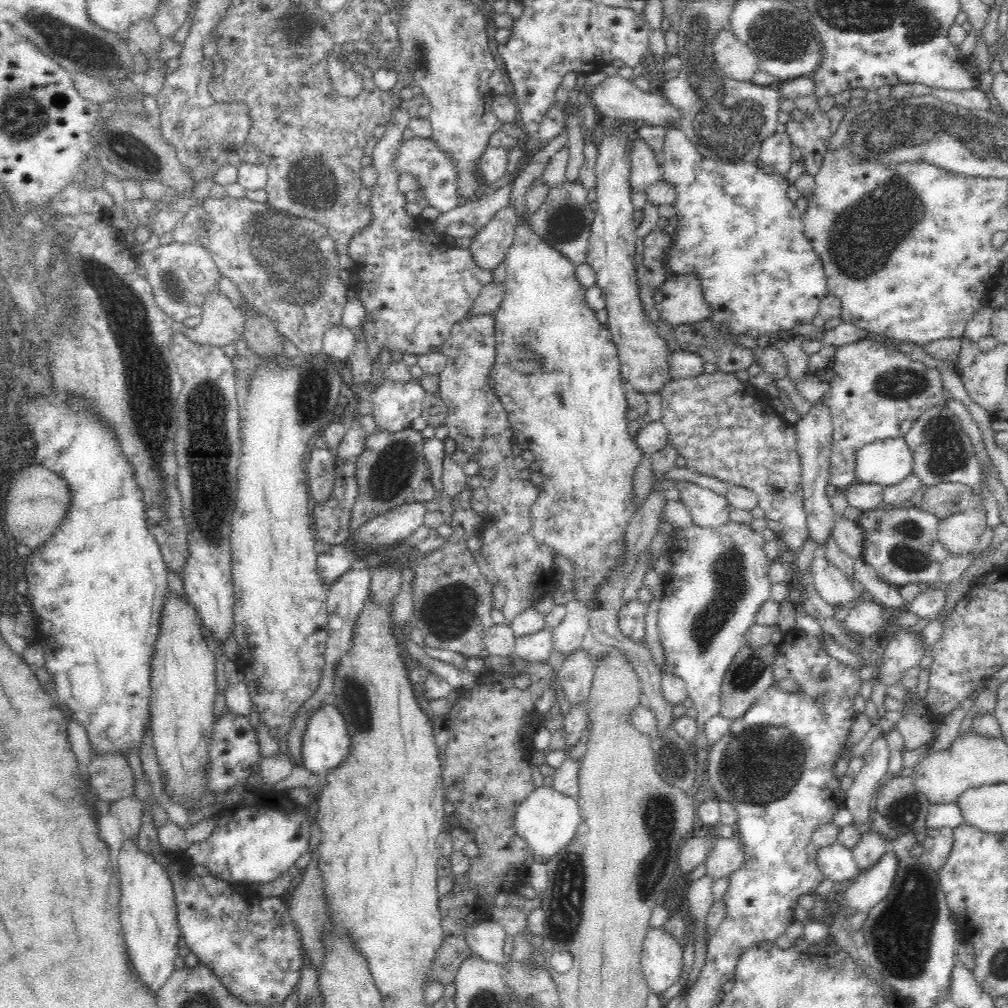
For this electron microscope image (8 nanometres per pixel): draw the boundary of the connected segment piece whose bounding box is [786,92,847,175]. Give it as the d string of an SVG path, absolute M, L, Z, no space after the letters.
M814 92L798 96L794 103L796 109L806 114L806 118L802 121L790 119L786 124L786 134L806 159L806 173L815 175L828 151L828 140L834 136L847 109L834 106L828 112L818 110L819 99Z

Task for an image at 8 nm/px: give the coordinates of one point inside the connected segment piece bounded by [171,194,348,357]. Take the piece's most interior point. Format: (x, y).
(288, 267)

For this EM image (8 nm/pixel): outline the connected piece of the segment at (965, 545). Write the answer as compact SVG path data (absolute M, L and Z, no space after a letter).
M978 503L939 518L940 541L952 554L966 554L973 550L986 528L986 508Z

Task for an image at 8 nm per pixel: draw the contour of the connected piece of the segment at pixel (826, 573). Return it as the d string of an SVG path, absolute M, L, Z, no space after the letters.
M816 554L809 566L812 569L816 589L835 610L836 606L852 604L859 597L854 582L850 581L840 569L830 564L824 554Z

